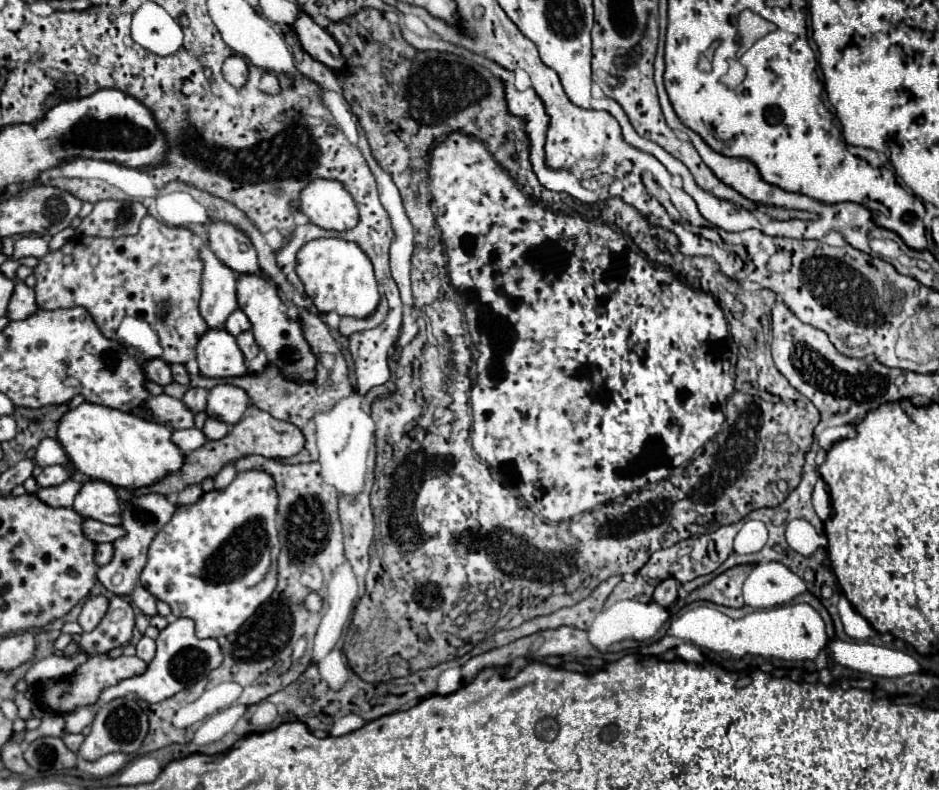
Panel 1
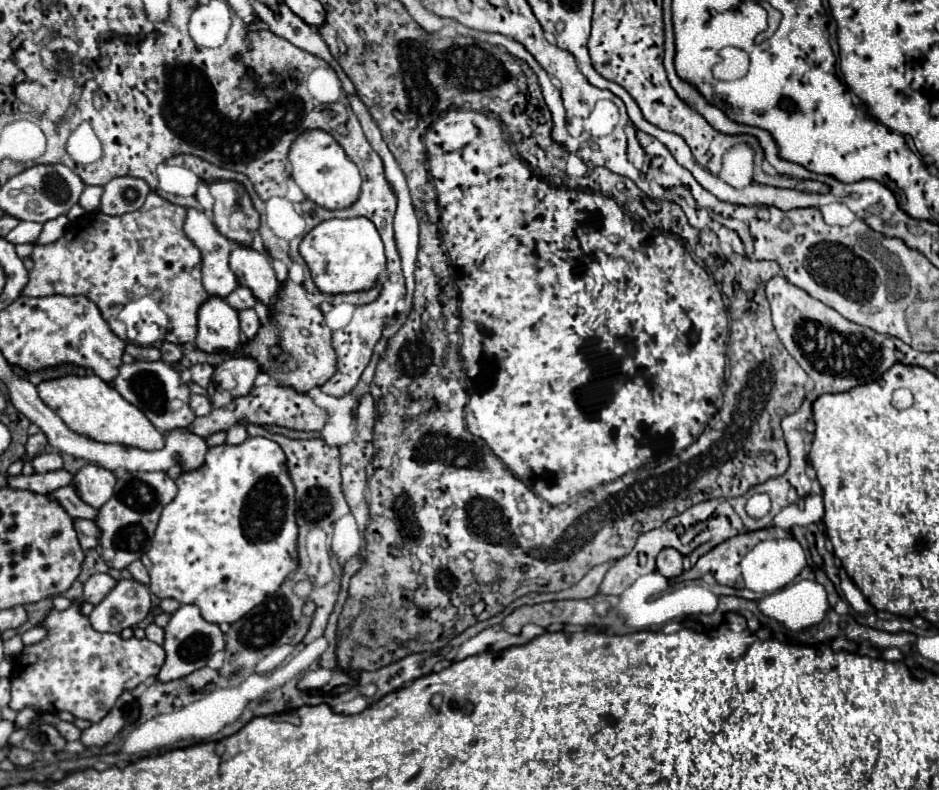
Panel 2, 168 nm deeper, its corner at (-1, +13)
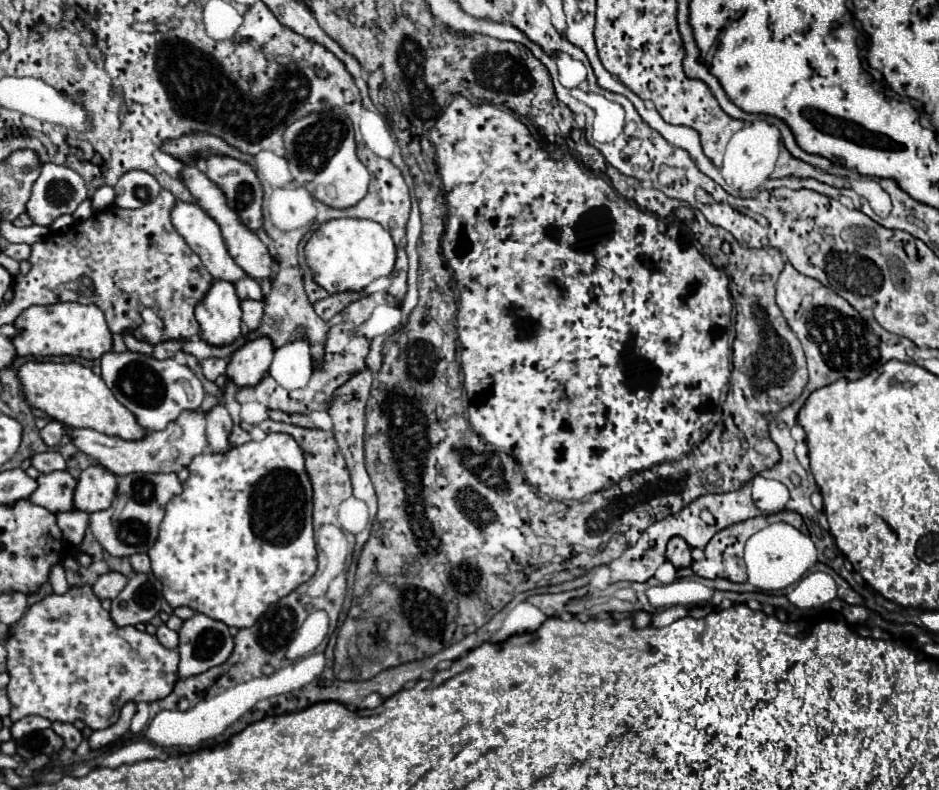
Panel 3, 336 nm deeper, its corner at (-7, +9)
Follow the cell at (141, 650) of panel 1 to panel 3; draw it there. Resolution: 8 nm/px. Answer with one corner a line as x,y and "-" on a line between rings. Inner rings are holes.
162,624
162,626
158,628
156,638
158,638
160,644
166,646
166,648
176,648
176,646
178,646
178,634
176,634
174,630
170,630
166,624

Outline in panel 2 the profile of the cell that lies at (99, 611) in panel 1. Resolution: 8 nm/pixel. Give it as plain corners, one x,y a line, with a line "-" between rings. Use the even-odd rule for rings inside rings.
92,574
84,584
84,602
98,604
112,588
116,586
116,580
110,574

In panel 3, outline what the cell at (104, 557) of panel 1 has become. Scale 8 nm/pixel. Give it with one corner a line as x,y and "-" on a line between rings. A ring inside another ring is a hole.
74,510
74,512
62,512
62,514
56,514
58,516
58,526
64,534
64,538
74,544
74,546
80,546
82,540
84,540
84,532
90,524
88,520
88,514
86,512
80,512
80,510

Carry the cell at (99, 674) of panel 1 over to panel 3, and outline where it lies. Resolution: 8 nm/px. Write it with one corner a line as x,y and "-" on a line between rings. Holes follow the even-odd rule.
90,586
70,588
64,596
52,594
28,608
20,622
12,628
12,636
4,640
8,650
8,698
12,702
12,722
24,716
42,716
50,722
84,720
92,730
102,730
118,720
120,708
126,702
154,702
170,694
178,680
178,652
164,648
156,636
138,632
134,626
116,628
110,614
100,606

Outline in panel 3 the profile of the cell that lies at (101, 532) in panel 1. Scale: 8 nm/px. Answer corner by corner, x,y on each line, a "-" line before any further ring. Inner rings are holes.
50,472
38,476
38,488
30,496
30,502
58,514
74,510
74,488
76,480
66,472

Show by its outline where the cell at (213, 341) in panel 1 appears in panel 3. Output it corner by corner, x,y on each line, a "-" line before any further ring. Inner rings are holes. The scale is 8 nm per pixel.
214,282
206,298
196,306
202,340
212,346
228,346
242,336
242,308
230,282

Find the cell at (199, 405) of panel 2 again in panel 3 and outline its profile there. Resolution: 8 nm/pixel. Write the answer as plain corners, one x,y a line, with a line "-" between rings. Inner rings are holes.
216,404
206,412
206,438
212,448
212,452
226,452
230,448
228,434
232,430
232,418
226,410
226,406

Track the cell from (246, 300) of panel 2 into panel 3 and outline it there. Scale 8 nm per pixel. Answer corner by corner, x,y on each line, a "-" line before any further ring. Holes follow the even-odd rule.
244,276
242,280
236,282
236,294
240,300
262,300
260,284
250,276

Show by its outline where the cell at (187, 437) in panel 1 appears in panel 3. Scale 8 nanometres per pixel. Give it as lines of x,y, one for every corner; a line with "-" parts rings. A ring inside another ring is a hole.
124,334
124,342
130,352
122,352
122,354
110,352
102,356
102,378
106,386
110,386
118,402
122,402
146,430
152,432
164,430
170,422
174,422
180,416
182,410
194,412
200,408
206,392
190,368
180,366
174,358
168,360
152,358
150,356
152,344
144,340
136,340
132,334

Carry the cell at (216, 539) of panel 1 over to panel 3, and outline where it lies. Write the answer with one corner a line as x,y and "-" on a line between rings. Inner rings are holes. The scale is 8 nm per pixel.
268,434
260,442
246,442
238,448
230,448
222,454
210,454
204,452
192,460
188,466
190,478
184,482
184,492
180,496
174,496
168,506
166,506
166,516
160,524
160,534
156,544
148,550
148,556
152,560
152,574
160,580
162,584
162,596
164,600
172,606
188,606
194,612
202,612
214,620
224,622
226,626
236,626
236,628
248,628
252,626
258,616
274,602
290,594
294,588
300,584
308,582
312,574
316,572
316,544
314,544
314,532
312,532
312,486
310,480
306,478
304,470
304,458
302,450
296,444
296,440
288,434

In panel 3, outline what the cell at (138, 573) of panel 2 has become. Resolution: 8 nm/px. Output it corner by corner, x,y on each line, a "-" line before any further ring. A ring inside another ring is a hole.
134,554
130,558
130,564
132,564
134,572
142,572
142,574
150,574
152,572
150,570
150,558
148,558
148,554

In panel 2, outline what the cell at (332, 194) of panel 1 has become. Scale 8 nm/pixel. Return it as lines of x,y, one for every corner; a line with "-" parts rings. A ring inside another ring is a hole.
314,128
298,134
290,146
288,162
294,182
302,188
306,198
316,202
318,206
328,210
338,210
338,208
348,208
350,204
356,202
362,184
360,172
356,164
346,156
342,146
326,130

